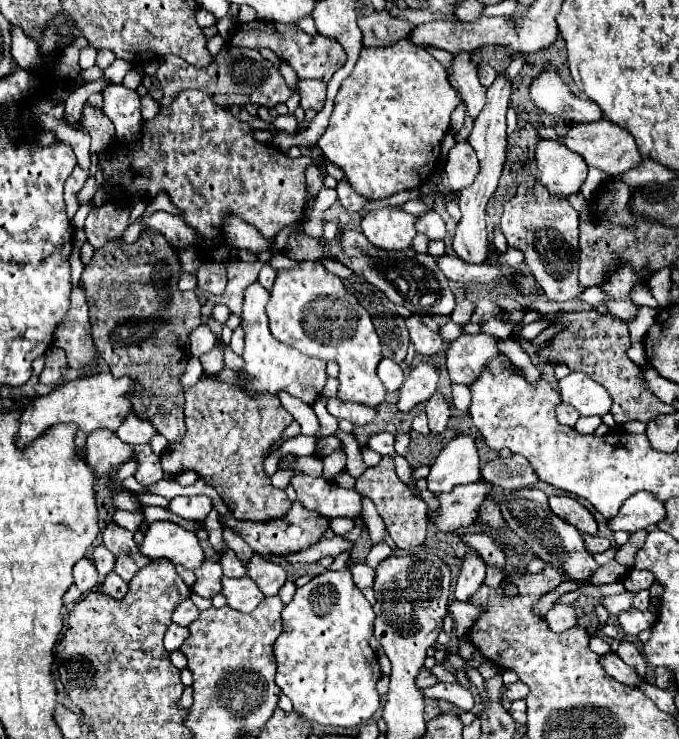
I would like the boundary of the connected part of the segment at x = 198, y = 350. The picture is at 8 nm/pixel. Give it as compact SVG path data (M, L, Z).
M198 325L196 329L192 329L192 337L188 337L188 341L190 341L190 353L194 357L200 357L202 353L208 353L210 349L214 349L218 339L208 325Z

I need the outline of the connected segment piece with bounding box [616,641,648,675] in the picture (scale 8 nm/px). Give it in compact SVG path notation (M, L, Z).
M620 641L616 653L618 653L618 657L620 657L626 665L630 665L638 675L644 675L644 673L646 673L648 663L644 661L644 655L638 651L638 647L636 647L634 643L630 643L630 641Z

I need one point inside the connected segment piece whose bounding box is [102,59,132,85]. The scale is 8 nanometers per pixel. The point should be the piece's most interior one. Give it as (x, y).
(115, 73)

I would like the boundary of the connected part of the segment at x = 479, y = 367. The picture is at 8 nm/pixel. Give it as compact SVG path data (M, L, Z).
M460 335L446 351L446 369L452 383L470 385L486 369L486 361L496 357L498 339L492 335Z

